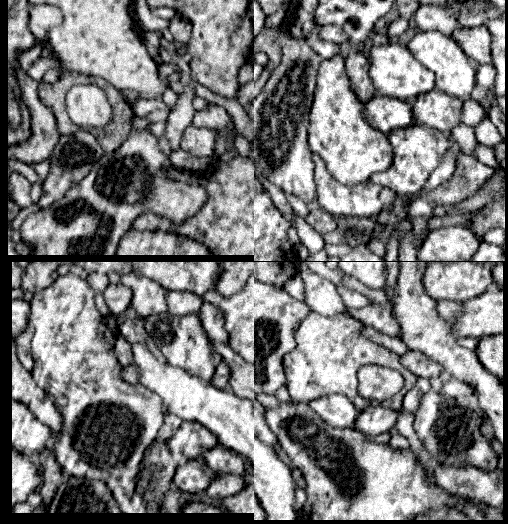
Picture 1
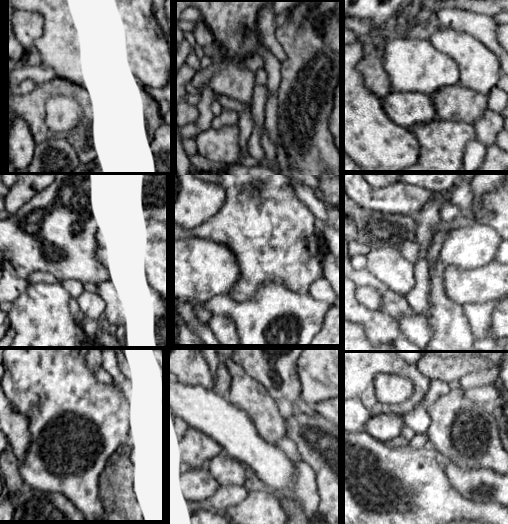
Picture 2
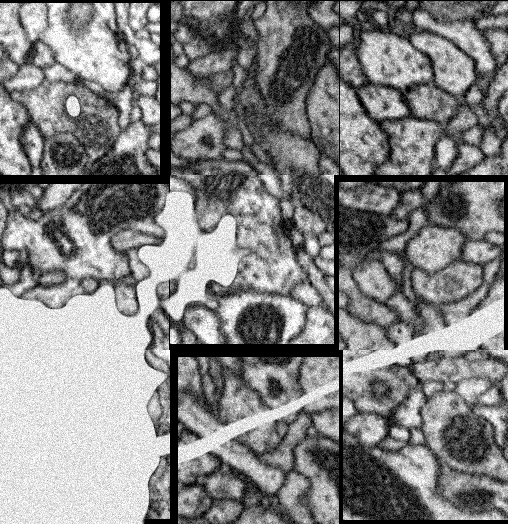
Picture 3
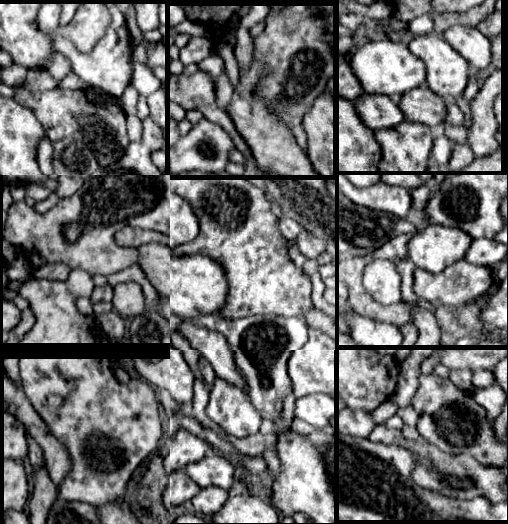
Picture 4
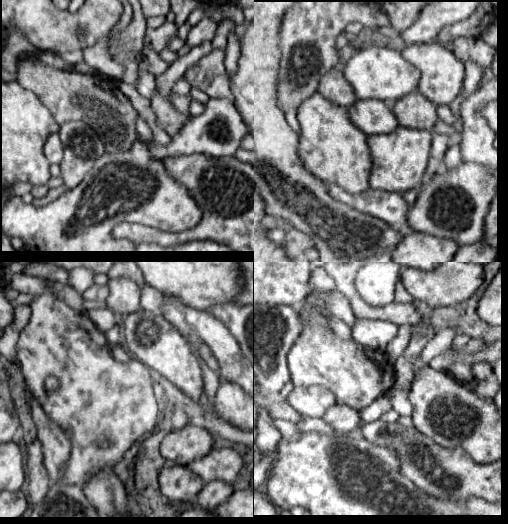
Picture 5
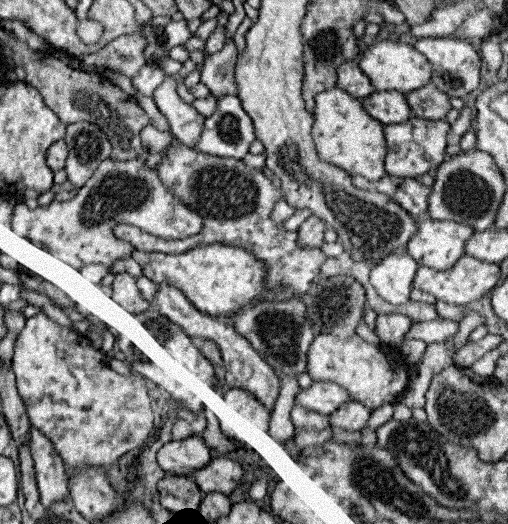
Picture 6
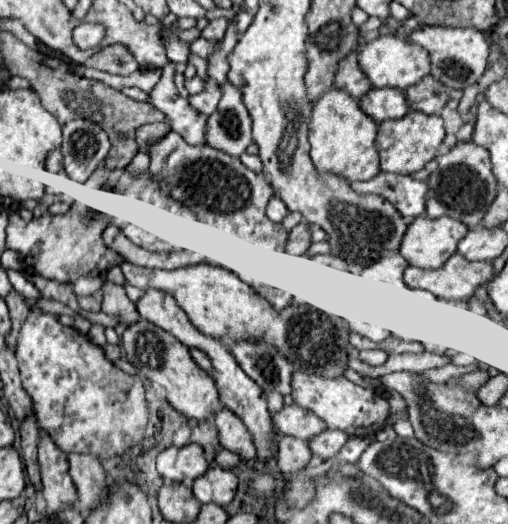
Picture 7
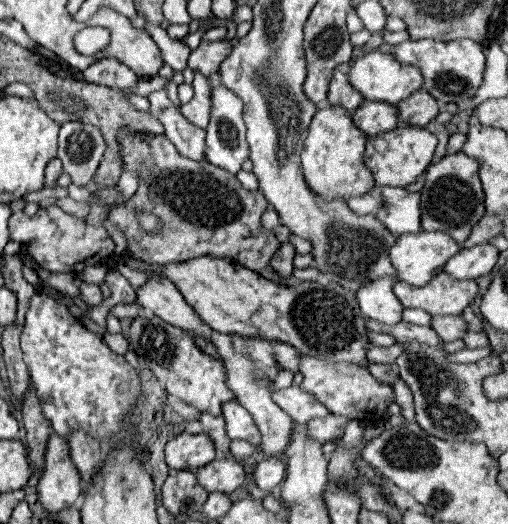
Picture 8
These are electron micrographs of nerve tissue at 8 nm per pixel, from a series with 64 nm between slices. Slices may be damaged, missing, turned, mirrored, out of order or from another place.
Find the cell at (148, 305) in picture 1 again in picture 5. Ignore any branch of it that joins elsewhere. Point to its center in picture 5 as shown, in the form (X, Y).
(125, 295)

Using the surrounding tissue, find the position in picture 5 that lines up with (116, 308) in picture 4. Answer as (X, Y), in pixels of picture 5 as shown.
(112, 307)

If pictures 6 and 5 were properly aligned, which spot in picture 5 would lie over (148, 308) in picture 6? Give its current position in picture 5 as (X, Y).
(143, 306)

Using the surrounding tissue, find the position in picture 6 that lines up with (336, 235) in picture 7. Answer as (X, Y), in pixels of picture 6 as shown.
(342, 234)

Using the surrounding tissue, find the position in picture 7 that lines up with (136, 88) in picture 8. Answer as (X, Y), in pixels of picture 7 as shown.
(140, 80)

